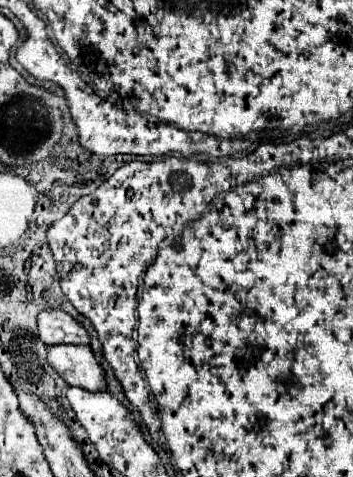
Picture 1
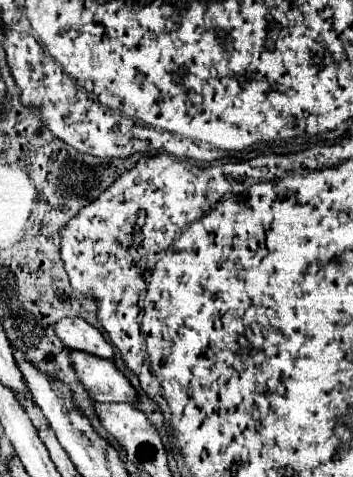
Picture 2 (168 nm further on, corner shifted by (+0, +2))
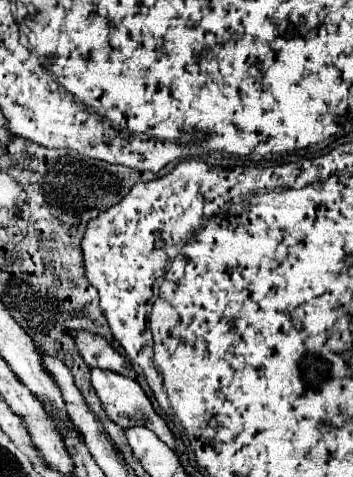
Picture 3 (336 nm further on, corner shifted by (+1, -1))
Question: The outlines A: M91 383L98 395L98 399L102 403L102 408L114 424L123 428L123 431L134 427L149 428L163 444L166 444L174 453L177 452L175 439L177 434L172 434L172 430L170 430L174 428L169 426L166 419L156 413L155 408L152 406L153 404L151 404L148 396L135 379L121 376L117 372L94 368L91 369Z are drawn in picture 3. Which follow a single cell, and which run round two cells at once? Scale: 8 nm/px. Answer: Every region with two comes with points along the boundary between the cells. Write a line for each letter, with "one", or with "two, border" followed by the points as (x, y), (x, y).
A: one

